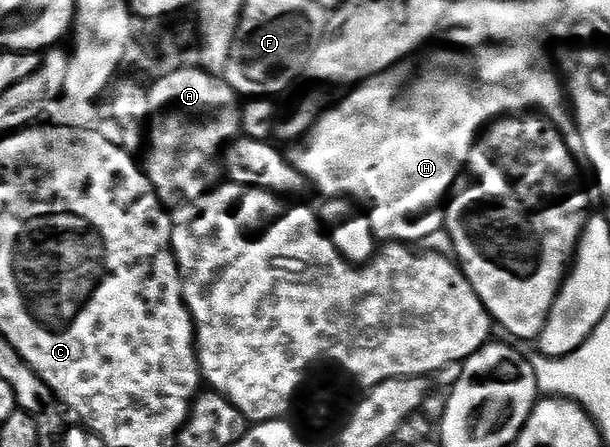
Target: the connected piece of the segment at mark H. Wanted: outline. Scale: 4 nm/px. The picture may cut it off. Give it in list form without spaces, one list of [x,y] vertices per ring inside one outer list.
[[[522,41],[480,46],[477,50],[466,52],[431,54],[420,62],[404,60],[376,78],[360,82],[340,106],[332,110],[330,107],[319,115],[318,122],[301,144],[290,147],[293,168],[297,168],[297,172],[301,172],[312,187],[316,186],[324,199],[346,198],[356,203],[367,202],[365,213],[369,224],[376,239],[384,243],[416,244],[433,237],[438,230],[440,233],[444,229],[440,207],[460,181],[480,134],[491,123],[508,116],[538,112],[546,116],[560,133],[568,133],[567,146],[572,154],[583,154],[581,132],[574,125],[572,111],[565,105],[565,90],[560,75],[553,62],[551,67],[546,52],[535,45],[539,44]]]

